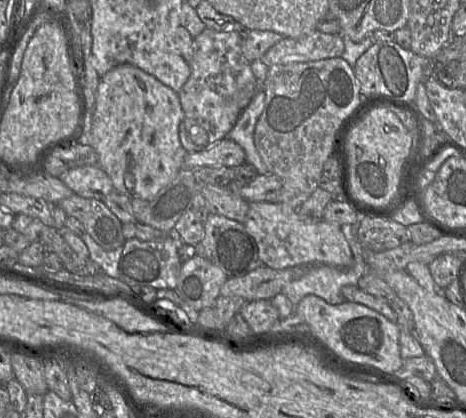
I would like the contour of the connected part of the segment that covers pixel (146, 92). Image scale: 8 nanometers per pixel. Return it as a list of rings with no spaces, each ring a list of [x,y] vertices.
[[[120,64],[100,78],[92,116],[89,145],[98,156],[98,165],[121,194],[142,200],[153,199],[182,169],[187,151],[179,139],[179,124],[184,119],[178,93],[142,69]]]

